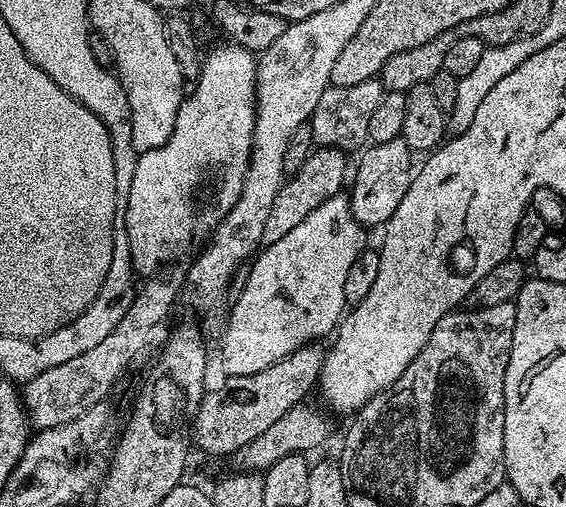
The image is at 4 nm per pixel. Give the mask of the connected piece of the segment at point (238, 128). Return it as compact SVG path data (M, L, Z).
M227 44L228 46L216 46L212 51L207 51L206 57L203 59L200 68L200 77L195 79L193 88L190 93L181 102L178 108L178 120L174 120L174 132L170 136L170 140L166 140L166 144L162 144L153 150L145 150L136 159L136 167L134 168L134 180L130 180L130 200L126 204L126 216L122 219L123 237L130 240L130 248L134 252L140 250L160 250L160 260L163 263L173 263L179 256L180 249L184 246L187 238L192 238L195 234L200 234L203 230L207 232L215 231L220 225L224 215L230 212L230 208L234 208L234 204L238 204L238 200L242 194L244 187L244 177L248 171L248 161L252 159L252 133L254 132L254 124L256 123L256 63L253 51L243 50L242 47L235 44Z

